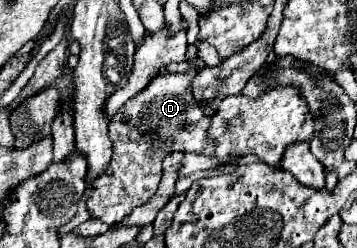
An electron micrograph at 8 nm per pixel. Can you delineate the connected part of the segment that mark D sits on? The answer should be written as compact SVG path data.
M182 74L156 76L138 96L128 100L112 116L110 140L114 154L108 170L94 182L94 194L86 202L92 218L112 226L136 206L148 202L160 184L162 158L166 154L176 150L192 154L214 152L214 144L206 140L214 112L210 108L200 108L200 104L192 100L190 80L190 76Z

